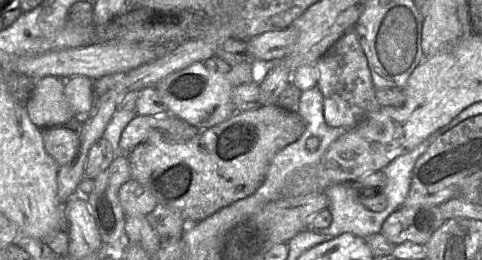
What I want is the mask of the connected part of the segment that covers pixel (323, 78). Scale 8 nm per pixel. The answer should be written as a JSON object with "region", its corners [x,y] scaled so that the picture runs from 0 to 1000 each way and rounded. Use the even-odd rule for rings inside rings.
{"region":[[[734,104],[670,208],[651,269],[660,296],[660,335],[672,373],[672,450],[687,485],[712,485],[720,500],[734,492],[790,408],[832,408],[840,388],[836,346],[780,338]]]}

